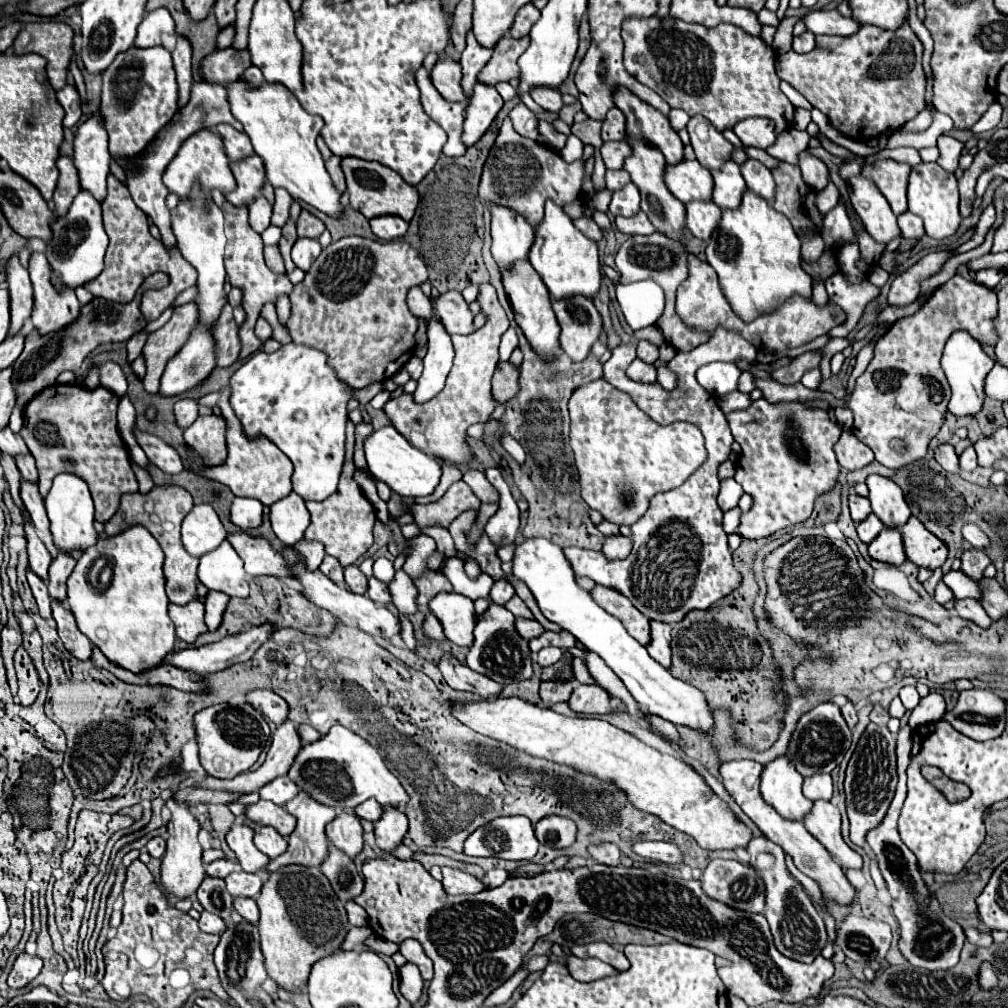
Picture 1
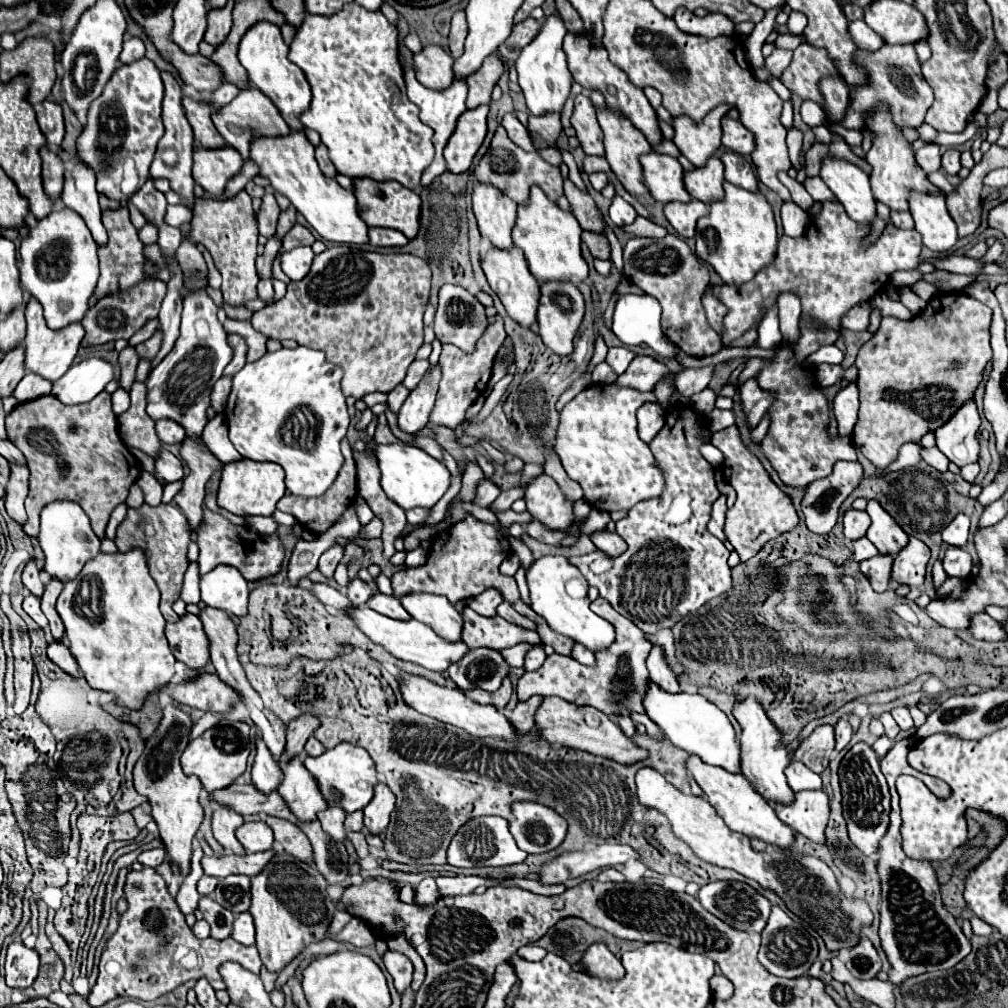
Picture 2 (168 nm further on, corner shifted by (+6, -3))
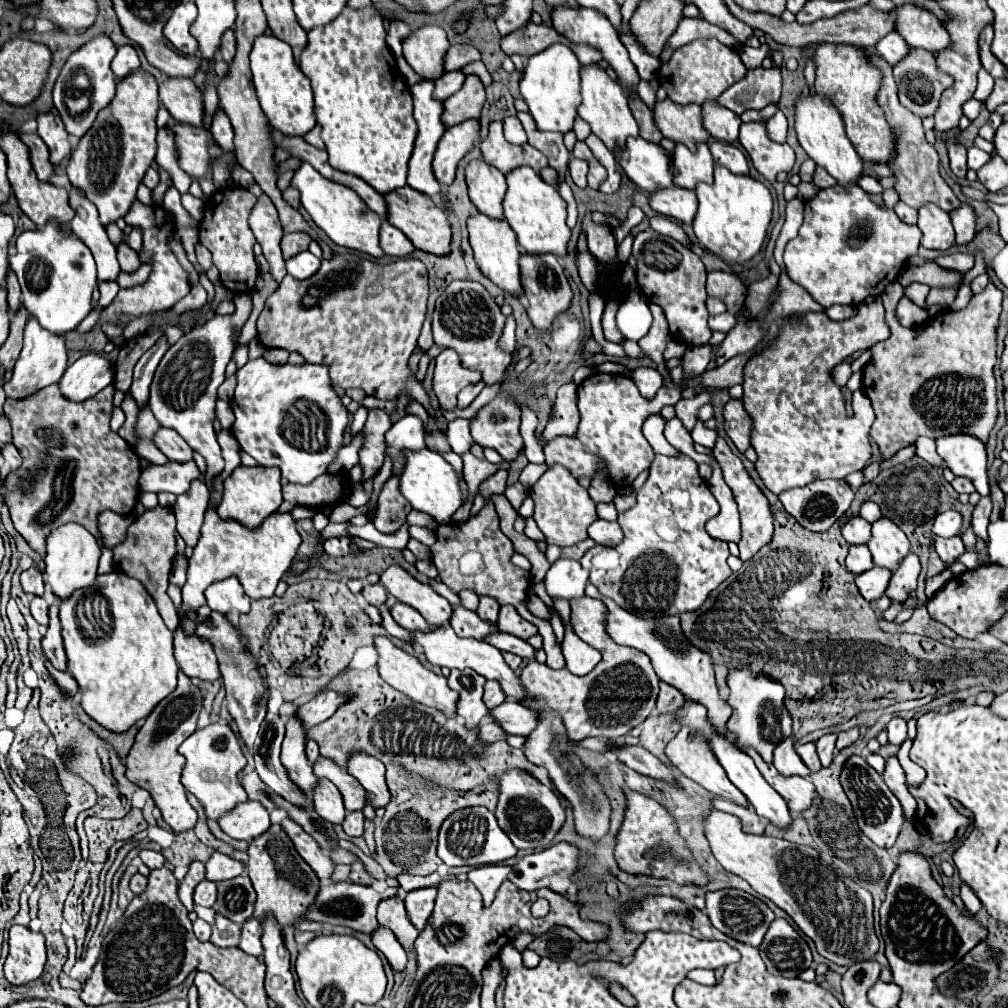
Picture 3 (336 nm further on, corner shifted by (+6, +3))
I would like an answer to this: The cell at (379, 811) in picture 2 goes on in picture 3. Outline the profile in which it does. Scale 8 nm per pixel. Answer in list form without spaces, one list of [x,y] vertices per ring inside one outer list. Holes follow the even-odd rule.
[[[353,752],[347,762],[347,772],[365,788],[367,800],[375,808],[389,804],[389,788],[385,782],[385,766],[381,764],[381,760],[365,752]]]

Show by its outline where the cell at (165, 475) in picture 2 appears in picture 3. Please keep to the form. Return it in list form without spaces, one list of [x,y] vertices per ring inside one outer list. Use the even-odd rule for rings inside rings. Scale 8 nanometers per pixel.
[[[191,460],[189,464],[165,464],[165,466],[149,466],[141,472],[139,486],[143,492],[173,492],[185,494],[193,480],[201,476],[197,464]]]

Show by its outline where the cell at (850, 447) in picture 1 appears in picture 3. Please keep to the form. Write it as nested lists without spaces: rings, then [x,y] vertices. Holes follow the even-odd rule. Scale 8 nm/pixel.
[[[815,480],[803,488],[791,488],[779,494],[783,508],[807,530],[827,532],[851,506],[853,490],[845,480]]]

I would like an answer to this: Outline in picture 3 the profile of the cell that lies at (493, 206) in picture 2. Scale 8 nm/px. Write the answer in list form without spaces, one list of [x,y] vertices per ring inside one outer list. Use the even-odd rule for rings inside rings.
[[[483,158],[471,160],[465,168],[465,178],[469,186],[469,198],[479,212],[489,218],[503,218],[501,200],[505,196],[505,176]]]

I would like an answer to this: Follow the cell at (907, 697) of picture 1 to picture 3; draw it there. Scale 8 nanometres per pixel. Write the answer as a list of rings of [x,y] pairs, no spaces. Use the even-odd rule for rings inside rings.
[[[893,718],[887,726],[887,740],[889,744],[901,746],[907,740],[907,722],[903,718]]]

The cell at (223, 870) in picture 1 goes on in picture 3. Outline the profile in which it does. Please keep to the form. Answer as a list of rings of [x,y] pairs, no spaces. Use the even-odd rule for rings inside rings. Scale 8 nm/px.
[[[203,880],[197,884],[195,888],[195,904],[201,904],[201,906],[213,906],[215,904],[215,898],[217,898],[217,884],[209,882],[209,880]]]

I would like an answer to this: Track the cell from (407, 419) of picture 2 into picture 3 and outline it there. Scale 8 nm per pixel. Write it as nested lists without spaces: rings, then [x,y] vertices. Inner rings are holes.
[[[417,416],[401,418],[385,434],[385,444],[387,444],[387,454],[391,456],[391,462],[393,462],[391,474],[399,476],[403,470],[403,464],[405,464],[403,452],[405,450],[421,450],[427,446],[421,420]]]

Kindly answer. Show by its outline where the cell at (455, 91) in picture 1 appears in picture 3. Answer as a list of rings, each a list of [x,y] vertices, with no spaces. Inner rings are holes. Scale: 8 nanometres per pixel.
[[[423,26],[403,38],[403,58],[423,78],[439,78],[443,74],[443,58],[449,40],[441,26]]]

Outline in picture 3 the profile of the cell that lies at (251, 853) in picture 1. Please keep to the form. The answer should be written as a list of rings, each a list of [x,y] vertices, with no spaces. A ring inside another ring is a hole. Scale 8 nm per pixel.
[[[209,724],[205,728],[199,728],[177,750],[187,760],[185,768],[183,768],[181,784],[193,796],[197,796],[197,800],[205,808],[207,818],[217,820],[217,816],[221,816],[221,812],[227,812],[229,808],[247,800],[247,792],[243,790],[243,786],[237,780],[237,774],[245,768],[247,760],[241,752],[237,736],[233,734],[233,730],[229,726]]]

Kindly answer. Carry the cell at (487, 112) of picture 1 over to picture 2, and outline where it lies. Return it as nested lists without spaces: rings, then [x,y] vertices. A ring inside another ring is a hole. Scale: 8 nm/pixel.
[[[481,104],[473,110],[465,110],[457,120],[453,138],[449,138],[449,146],[445,146],[445,160],[449,172],[459,174],[469,170],[471,160],[487,132],[487,112],[489,104]]]

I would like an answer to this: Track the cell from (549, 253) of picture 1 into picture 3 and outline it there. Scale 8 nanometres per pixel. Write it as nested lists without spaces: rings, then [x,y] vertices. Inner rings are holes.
[[[519,166],[513,172],[507,172],[507,192],[503,198],[503,214],[509,226],[515,230],[521,250],[527,254],[545,254],[553,252],[559,258],[567,256],[567,242],[571,238],[571,230],[565,224],[567,204],[559,196],[559,192],[541,180],[541,176],[529,168]]]

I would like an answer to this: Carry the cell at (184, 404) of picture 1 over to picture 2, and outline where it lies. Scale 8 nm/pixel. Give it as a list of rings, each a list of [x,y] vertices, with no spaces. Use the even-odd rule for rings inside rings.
[[[159,420],[157,422],[157,436],[165,444],[181,444],[185,438],[185,428],[175,420]]]

